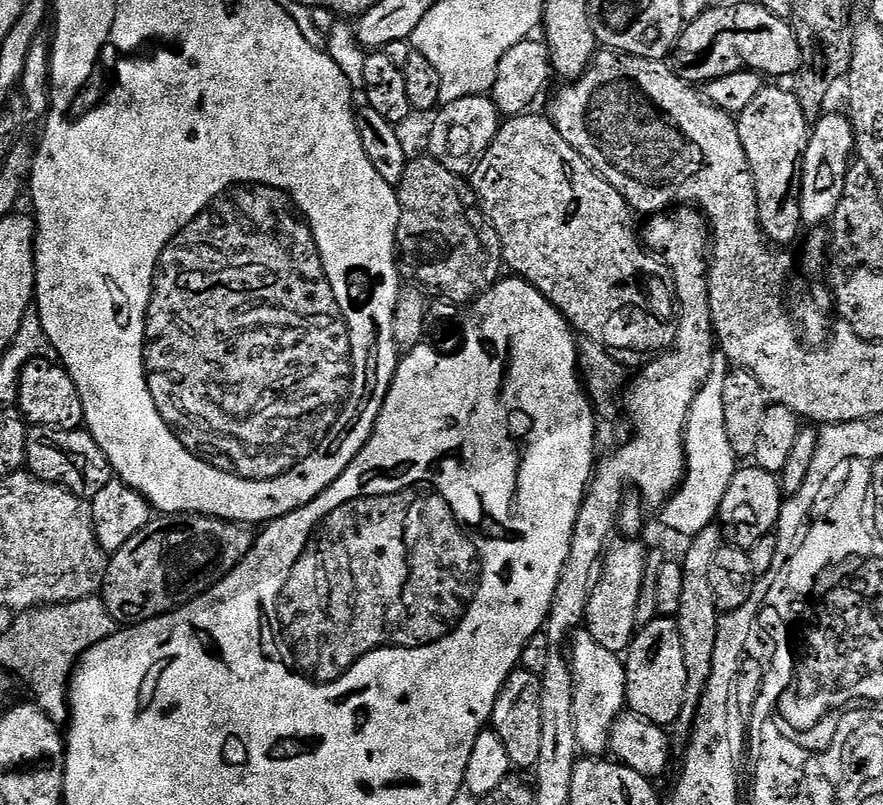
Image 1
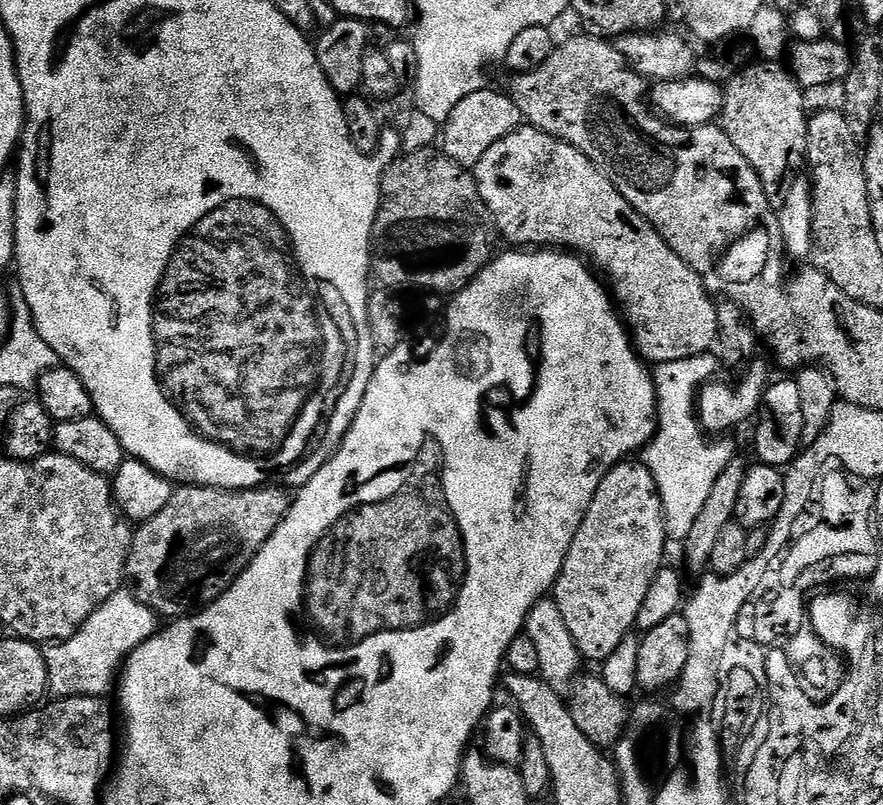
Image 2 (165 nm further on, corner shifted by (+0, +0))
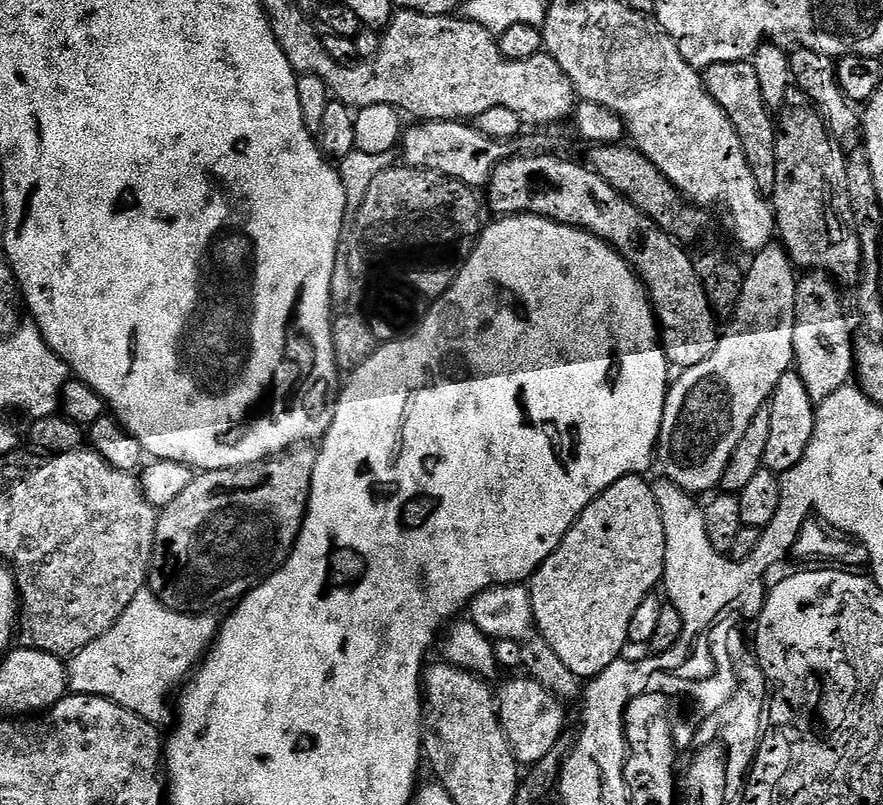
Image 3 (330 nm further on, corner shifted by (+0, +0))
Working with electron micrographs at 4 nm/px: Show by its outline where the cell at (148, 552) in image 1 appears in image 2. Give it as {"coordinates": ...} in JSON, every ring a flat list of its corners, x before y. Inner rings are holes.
{"coordinates":[[280,486,242,492,177,487,164,509,135,529,126,569,132,595,160,618,183,618,207,608,247,570,289,507,289,493]]}

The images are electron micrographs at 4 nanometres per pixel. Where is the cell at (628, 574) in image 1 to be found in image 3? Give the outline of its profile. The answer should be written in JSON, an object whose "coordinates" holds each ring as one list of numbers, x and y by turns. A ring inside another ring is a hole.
{"coordinates":[[640,474,622,478,618,482,614,482,614,486,610,486,597,500,590,502,590,506,586,506,584,513,576,519,574,526,566,534,566,538,562,538,558,550,554,550,554,554,550,554,550,558,546,558,546,562,540,564,540,569,531,578,530,591,535,631,547,642,550,650,554,650,554,654,558,654,558,658,562,658,562,662,566,662,566,666,570,666,570,670,575,676,594,677,599,672,605,672,614,661,621,659,623,652,620,651,629,647,628,631,630,630,630,618,634,618,634,610,638,610,642,598,651,596,657,591,656,588,664,579,666,530,662,526,662,514,658,510,658,502,652,493,652,484,644,479,645,477]]}

